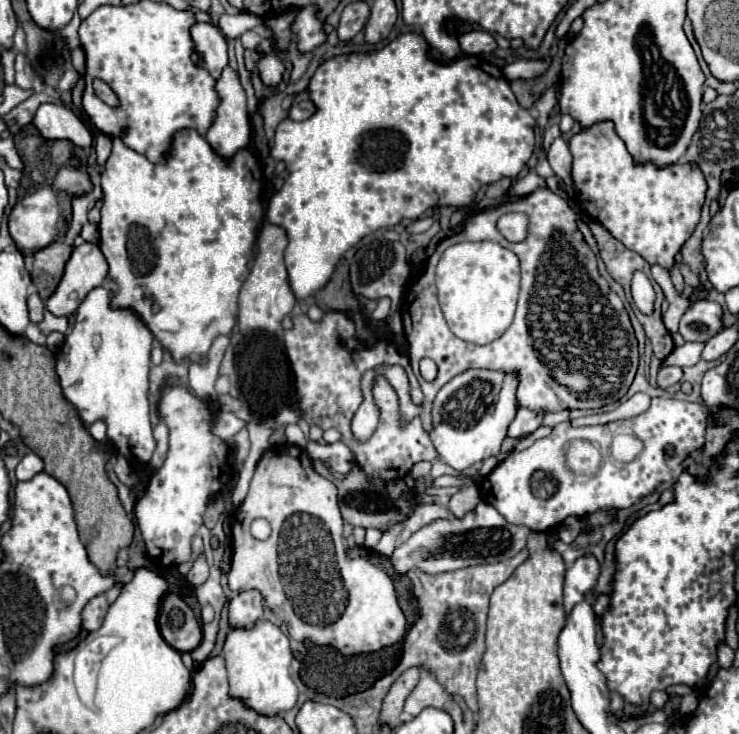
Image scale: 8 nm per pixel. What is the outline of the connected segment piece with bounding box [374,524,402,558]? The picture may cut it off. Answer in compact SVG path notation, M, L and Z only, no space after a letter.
M396 524L396 526L392 526L384 536L382 536L382 540L378 542L378 546L374 548L376 552L380 552L382 556L386 556L386 558L390 558L392 556L392 552L394 552L394 548L396 548L396 536L398 536L398 532L402 530L402 524Z

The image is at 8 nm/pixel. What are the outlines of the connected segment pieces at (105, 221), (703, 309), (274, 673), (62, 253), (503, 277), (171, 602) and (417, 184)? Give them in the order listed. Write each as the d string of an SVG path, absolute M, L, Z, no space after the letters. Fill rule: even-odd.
M180 130L174 136L170 158L164 164L150 164L124 146L120 138L114 138L112 154L102 172L104 204L98 224L98 246L108 262L108 276L118 284L112 308L132 310L174 362L188 356L206 356L214 338L220 334L230 336L236 324L238 292L248 278L248 262L264 222L262 180L262 166L250 150L238 152L232 164L224 164L196 130ZM152 304L158 306L156 312L152 312Z
M696 300L680 320L680 334L686 342L708 342L722 330L722 306L710 300Z
M258 620L252 630L230 630L224 644L224 660L230 682L230 696L244 702L260 716L276 716L296 706L298 688L290 678L292 650L288 638L268 620Z
M60 240L52 242L48 248L42 248L34 254L32 282L42 300L48 300L54 294L54 290L64 274L64 266L66 266L70 254L72 254L72 246L68 246Z
M460 242L442 254L436 268L436 286L450 330L466 342L488 344L512 324L520 292L520 262L512 250L498 242Z
M166 592L160 600L158 626L162 638L178 652L192 652L202 640L202 630L194 612L174 592Z
M406 32L406 34L400 34L398 38L394 38L388 46L384 46L378 52L348 54L348 56L336 56L336 58L326 60L316 70L316 74L312 76L310 86L308 86L310 100L318 108L316 114L304 122L294 122L294 120L286 118L278 124L276 142L272 148L272 158L286 162L288 178L286 178L284 186L270 198L270 204L266 210L266 220L270 224L276 224L276 226L286 230L288 246L284 252L284 262L288 268L288 284L290 284L298 302L304 302L306 298L310 298L318 290L322 290L326 286L326 282L330 280L336 264L344 256L344 252L350 250L354 244L358 244L364 236L368 236L380 228L392 228L400 220L418 220L428 208L436 208L436 206L462 208L462 206L468 206L482 186L492 184L500 178L516 178L520 174L520 170L526 166L526 162L530 160L530 156L534 152L536 120L532 118L532 114L526 108L522 108L516 102L504 74L496 66L492 66L484 60L478 60L476 56L464 56L464 58L458 58L450 64L434 62L428 58L428 48L430 46L422 34Z

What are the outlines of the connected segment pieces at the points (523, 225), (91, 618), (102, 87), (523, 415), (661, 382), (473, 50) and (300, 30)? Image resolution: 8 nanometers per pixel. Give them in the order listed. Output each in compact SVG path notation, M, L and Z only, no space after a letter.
M508 212L500 216L496 226L508 242L522 242L528 236L528 216L522 212Z
M114 586L114 588L110 588L108 592L96 596L94 600L90 600L90 602L84 606L84 610L82 610L82 628L84 628L84 630L92 632L92 630L98 630L98 628L102 626L104 616L106 616L106 612L108 612L110 604L112 604L112 602L116 600L116 596L120 594L120 588L122 588L122 586Z
M94 80L94 92L96 92L96 96L100 96L106 104L110 104L110 106L116 106L116 104L118 104L116 94L114 94L102 80Z
M520 408L516 412L516 418L512 420L510 428L508 428L508 436L510 438L522 438L522 436L528 436L532 434L534 430L538 430L542 426L542 414L536 414L532 410L526 410L526 408Z
M664 366L658 372L658 386L660 388L670 388L672 384L680 382L680 378L682 378L682 370L678 366Z
M476 30L476 32L458 36L458 44L464 54L490 54L496 50L494 38L484 30Z
M302 8L290 30L292 34L296 36L296 46L298 46L298 52L306 54L306 52L312 52L314 48L318 48L320 44L326 42L326 34L322 32L322 20L316 20L316 10L314 8Z

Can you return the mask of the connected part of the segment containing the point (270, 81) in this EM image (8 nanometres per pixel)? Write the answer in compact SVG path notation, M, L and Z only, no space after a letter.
M266 54L258 62L258 70L260 70L260 78L266 86L276 86L282 80L282 74L284 74L284 66L282 66L280 58L272 56L272 54Z

